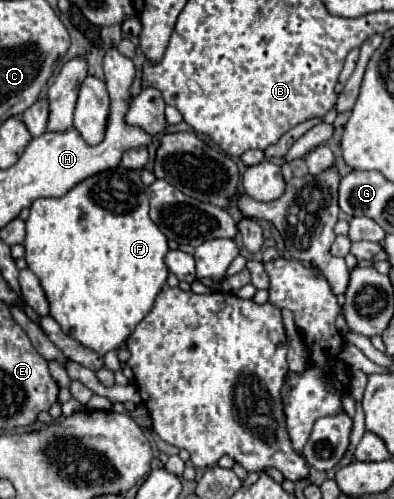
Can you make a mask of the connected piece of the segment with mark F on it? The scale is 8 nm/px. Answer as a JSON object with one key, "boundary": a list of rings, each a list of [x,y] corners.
{"boundary":[[[119,165],[87,177],[59,199],[37,199],[25,223],[25,261],[41,281],[49,301],[49,315],[69,337],[99,355],[119,349],[135,331],[137,323],[151,311],[169,275],[163,261],[169,251],[167,237],[149,219],[149,199],[139,171]]]}

